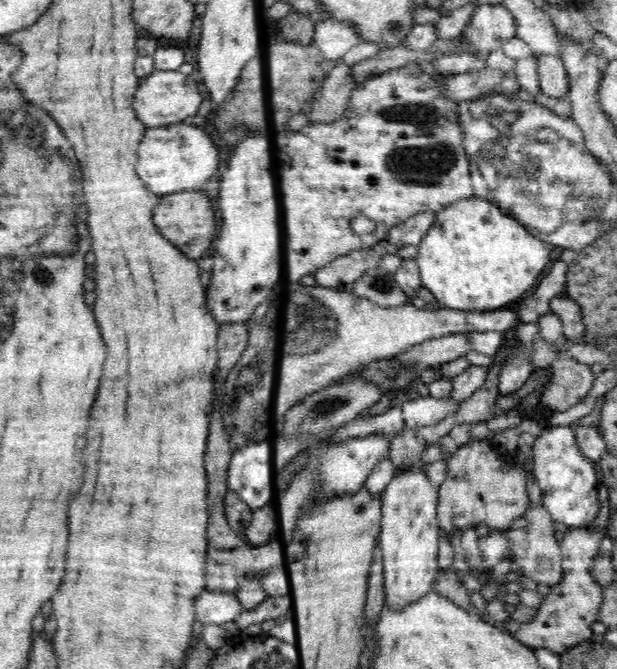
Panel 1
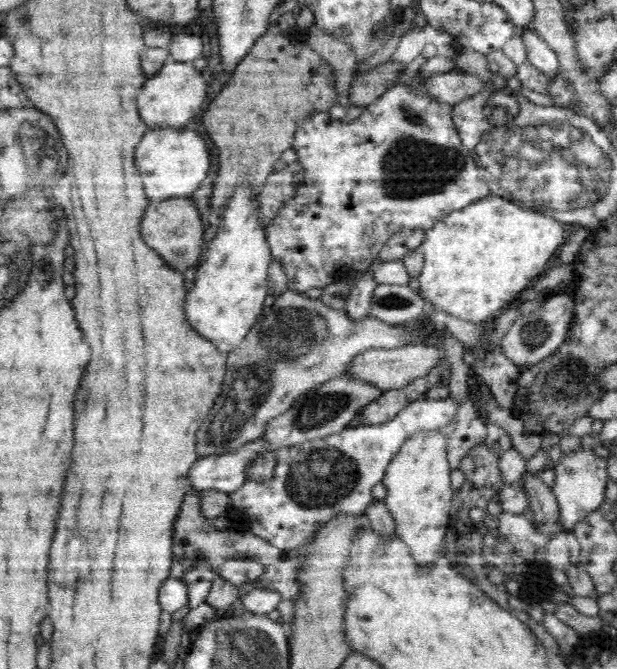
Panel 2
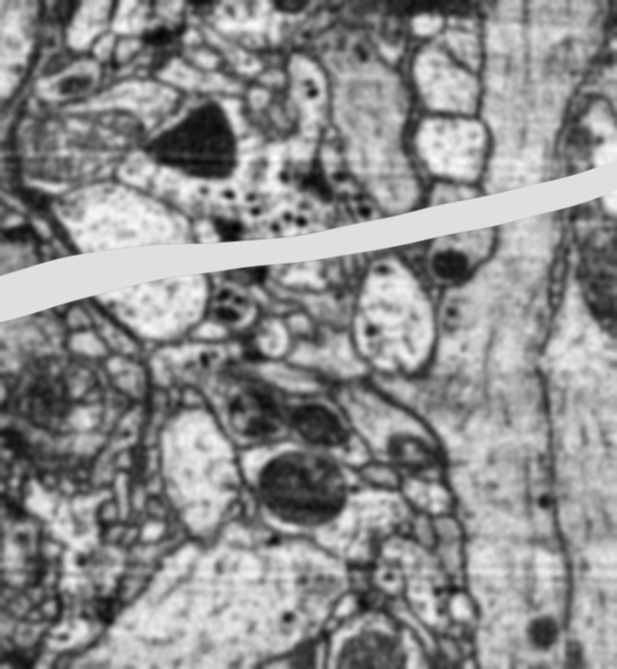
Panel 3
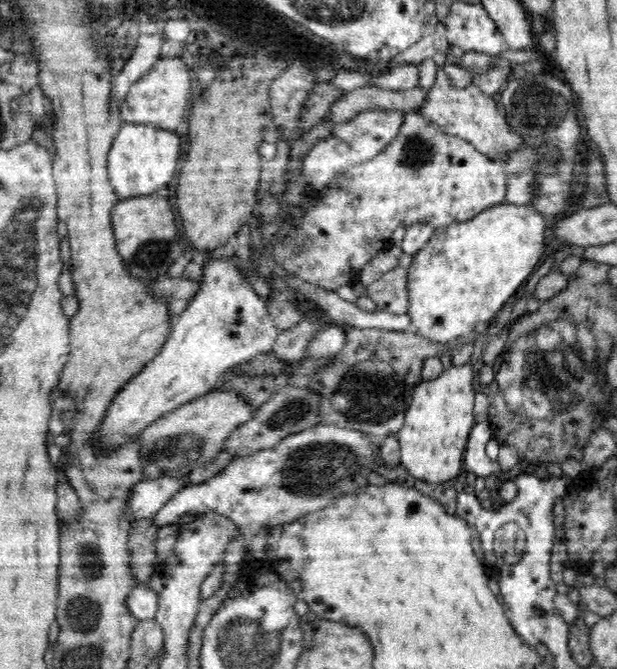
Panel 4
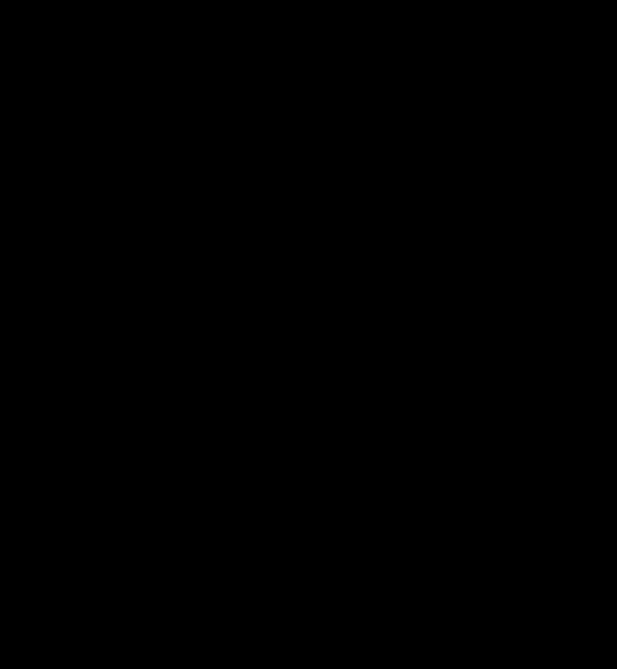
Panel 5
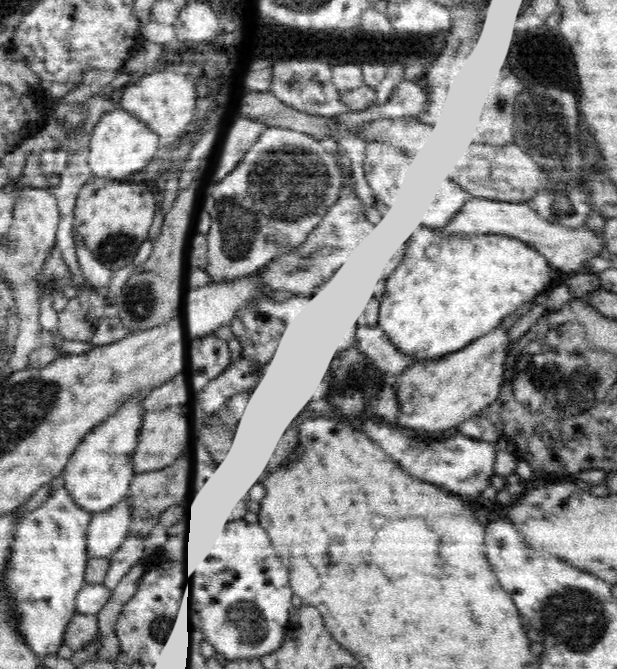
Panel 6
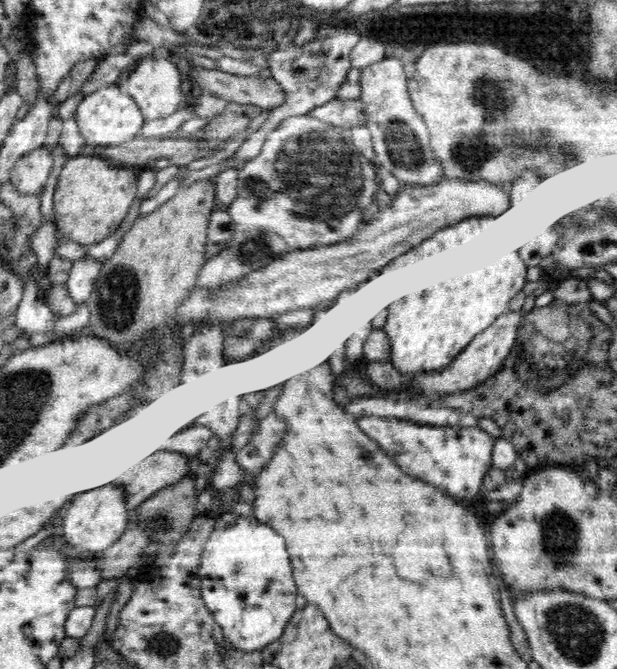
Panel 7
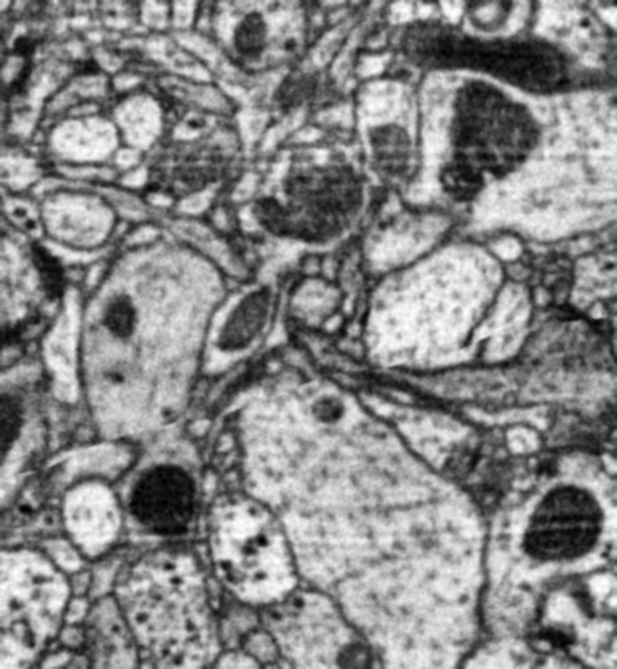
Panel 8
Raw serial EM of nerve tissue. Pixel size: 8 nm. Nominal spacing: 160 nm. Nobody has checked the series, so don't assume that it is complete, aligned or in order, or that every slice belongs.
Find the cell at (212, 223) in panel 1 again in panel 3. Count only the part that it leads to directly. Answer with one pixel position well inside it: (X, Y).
(460, 241)

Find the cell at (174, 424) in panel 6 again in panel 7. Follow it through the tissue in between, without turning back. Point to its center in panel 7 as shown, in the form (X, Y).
(147, 475)

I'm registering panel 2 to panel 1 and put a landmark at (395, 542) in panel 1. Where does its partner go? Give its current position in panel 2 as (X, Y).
(407, 542)

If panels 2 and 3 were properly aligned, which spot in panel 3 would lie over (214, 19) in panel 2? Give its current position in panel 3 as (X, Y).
(397, 0)

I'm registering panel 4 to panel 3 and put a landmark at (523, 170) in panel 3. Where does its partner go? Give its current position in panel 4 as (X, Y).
(93, 188)

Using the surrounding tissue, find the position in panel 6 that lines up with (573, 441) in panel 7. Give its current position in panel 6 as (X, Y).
(587, 451)

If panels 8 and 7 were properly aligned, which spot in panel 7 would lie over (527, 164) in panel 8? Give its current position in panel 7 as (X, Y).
(534, 135)

